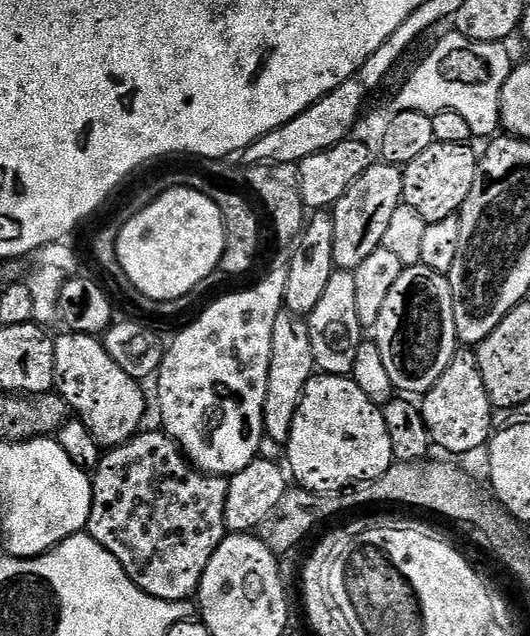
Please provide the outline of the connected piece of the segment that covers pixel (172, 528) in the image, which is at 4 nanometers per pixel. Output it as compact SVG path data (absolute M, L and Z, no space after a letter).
M145 431L119 447L109 448L98 462L98 468L92 472L94 492L86 531L97 543L104 545L116 561L120 561L124 573L128 573L128 577L144 593L178 605L189 595L190 598L197 596L204 569L208 569L208 561L212 561L212 553L216 553L226 539L224 509L230 481L220 475L199 471L165 431Z

